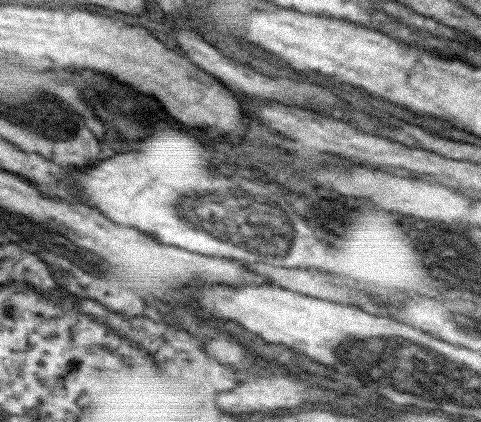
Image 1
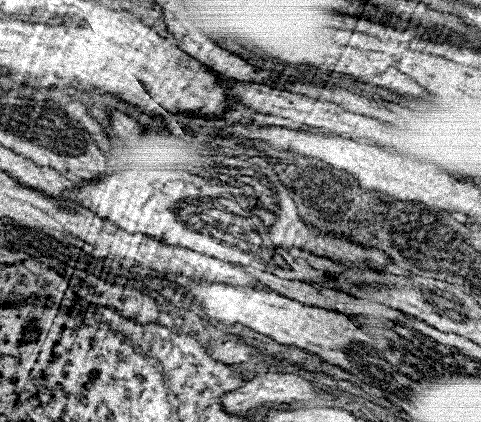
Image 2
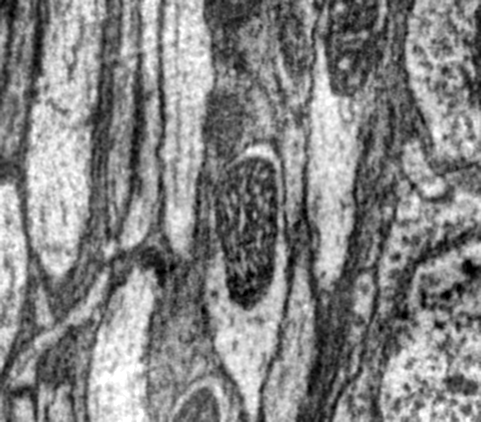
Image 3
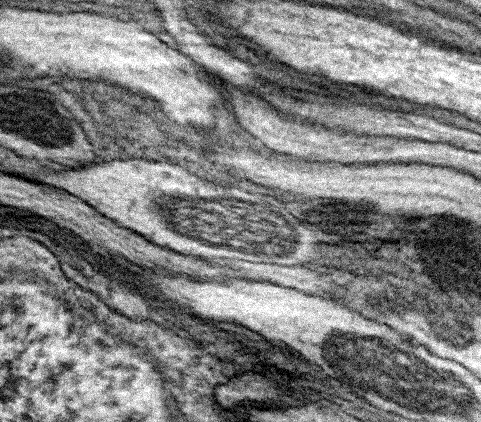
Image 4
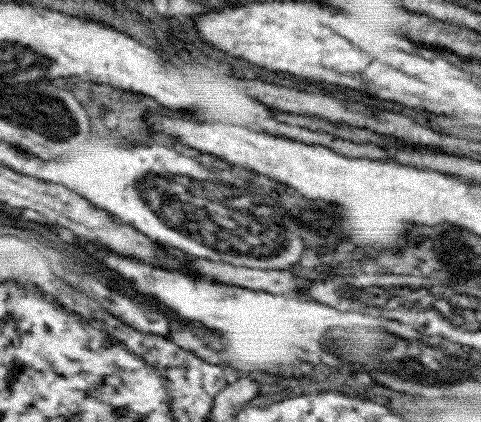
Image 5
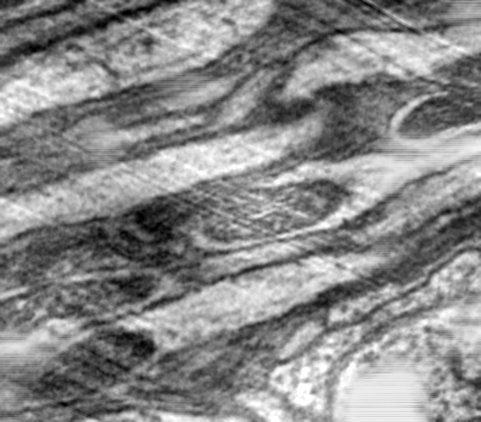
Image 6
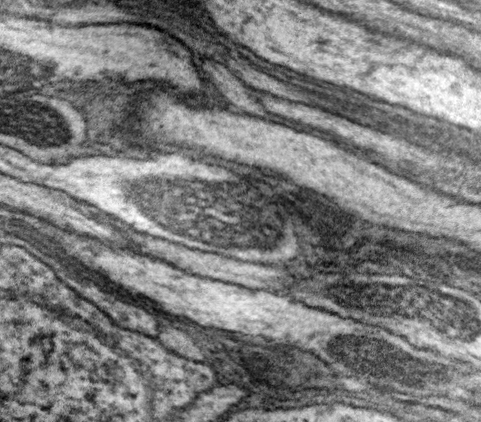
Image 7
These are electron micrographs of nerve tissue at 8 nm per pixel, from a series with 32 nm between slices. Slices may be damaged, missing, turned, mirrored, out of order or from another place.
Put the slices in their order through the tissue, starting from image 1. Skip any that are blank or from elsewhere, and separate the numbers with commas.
1, 2, 4, 3, 5, 6, 7

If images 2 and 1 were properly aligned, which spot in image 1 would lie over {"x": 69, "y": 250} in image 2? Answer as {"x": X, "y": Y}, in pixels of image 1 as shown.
{"x": 51, "y": 237}

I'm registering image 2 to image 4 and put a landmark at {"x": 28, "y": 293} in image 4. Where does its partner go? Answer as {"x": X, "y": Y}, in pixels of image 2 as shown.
{"x": 44, "y": 317}

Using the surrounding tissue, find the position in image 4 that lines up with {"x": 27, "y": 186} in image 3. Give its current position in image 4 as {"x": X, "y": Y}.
{"x": 319, "y": 5}

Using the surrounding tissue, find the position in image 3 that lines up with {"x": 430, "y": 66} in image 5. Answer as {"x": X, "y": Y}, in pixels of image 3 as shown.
{"x": 57, "y": 53}

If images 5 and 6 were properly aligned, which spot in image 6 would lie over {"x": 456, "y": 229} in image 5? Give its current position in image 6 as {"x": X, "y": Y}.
{"x": 46, "y": 226}

